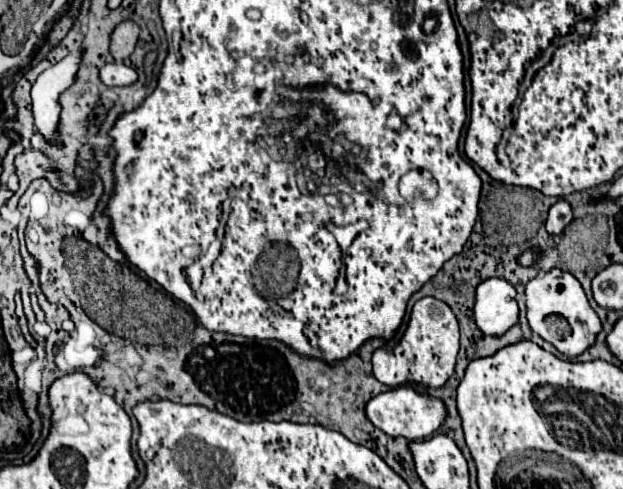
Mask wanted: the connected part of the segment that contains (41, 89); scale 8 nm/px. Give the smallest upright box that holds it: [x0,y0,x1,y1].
[31,49,83,145]

